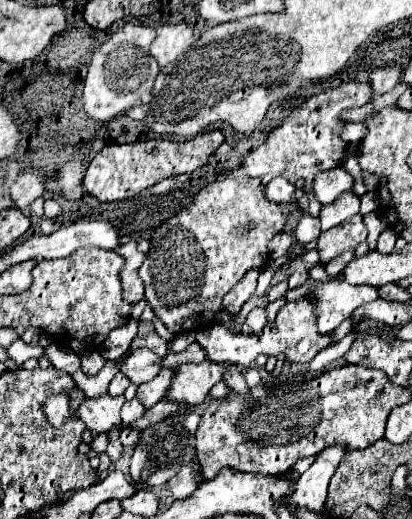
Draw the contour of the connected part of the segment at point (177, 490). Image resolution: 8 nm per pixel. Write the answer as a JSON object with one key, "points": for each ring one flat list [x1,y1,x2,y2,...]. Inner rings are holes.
{"points":[[193,459,187,465,183,465,179,469,179,473,167,483,169,489,171,489,171,497,175,501,187,499,193,493,193,489,197,487,197,475,199,475,199,463,197,463,197,459]]}

